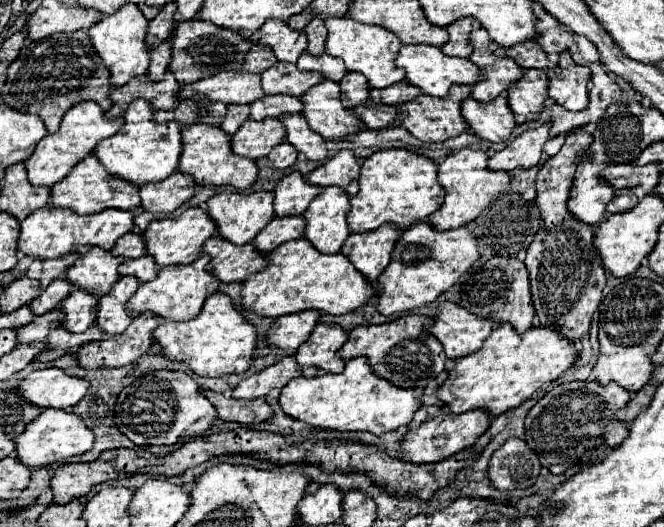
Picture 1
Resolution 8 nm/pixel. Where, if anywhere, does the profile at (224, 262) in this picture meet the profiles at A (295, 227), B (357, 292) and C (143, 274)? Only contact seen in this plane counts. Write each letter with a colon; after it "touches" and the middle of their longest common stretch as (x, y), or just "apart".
A: touches (258, 249)
B: touches (259, 270)
C: apart

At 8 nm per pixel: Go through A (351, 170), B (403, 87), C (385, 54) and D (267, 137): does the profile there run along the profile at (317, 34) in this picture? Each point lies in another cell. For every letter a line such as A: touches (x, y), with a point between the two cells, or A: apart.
A: apart
B: apart
C: touches (325, 35)
D: apart

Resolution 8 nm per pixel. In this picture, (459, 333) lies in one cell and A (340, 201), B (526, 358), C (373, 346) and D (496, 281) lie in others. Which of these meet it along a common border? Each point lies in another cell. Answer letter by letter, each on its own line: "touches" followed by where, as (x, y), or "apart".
A: apart
B: touches (481, 346)
C: touches (440, 342)
D: touches (470, 310)

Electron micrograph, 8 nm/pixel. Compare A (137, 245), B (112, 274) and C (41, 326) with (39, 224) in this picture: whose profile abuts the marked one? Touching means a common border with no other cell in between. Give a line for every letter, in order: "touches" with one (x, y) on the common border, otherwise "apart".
A: touches (118, 238)
B: touches (98, 246)
C: apart

